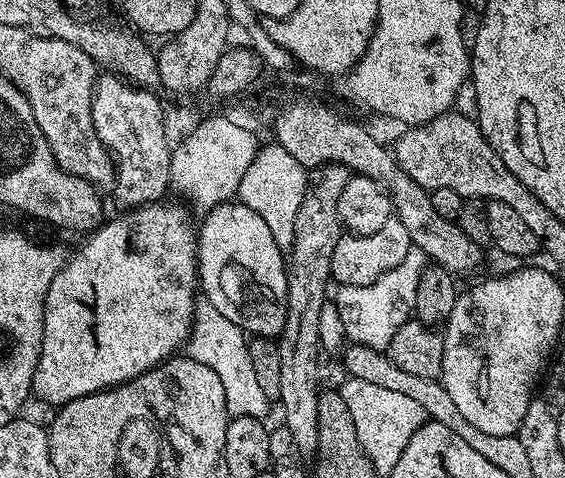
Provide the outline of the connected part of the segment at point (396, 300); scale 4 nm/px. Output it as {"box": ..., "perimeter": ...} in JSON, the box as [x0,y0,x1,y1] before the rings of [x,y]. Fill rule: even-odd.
{"box":[334,248,426,350],"perimeter":[[[413,248],[406,260],[398,264],[398,268],[386,272],[386,276],[382,276],[374,284],[340,286],[337,289],[334,304],[338,308],[338,316],[342,316],[349,343],[384,350],[390,344],[390,340],[394,340],[394,332],[398,332],[398,328],[402,328],[402,324],[406,324],[413,317],[418,280],[425,265],[426,259],[422,251]]]}

